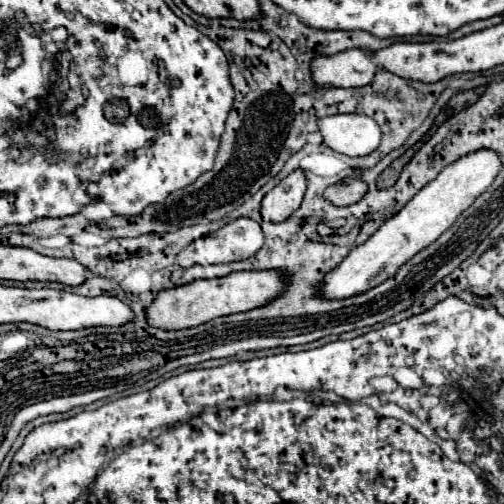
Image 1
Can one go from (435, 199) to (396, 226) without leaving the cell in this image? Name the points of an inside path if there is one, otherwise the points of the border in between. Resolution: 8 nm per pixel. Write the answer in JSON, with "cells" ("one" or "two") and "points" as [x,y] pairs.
{"cells":"one","points":[[420,221]]}

